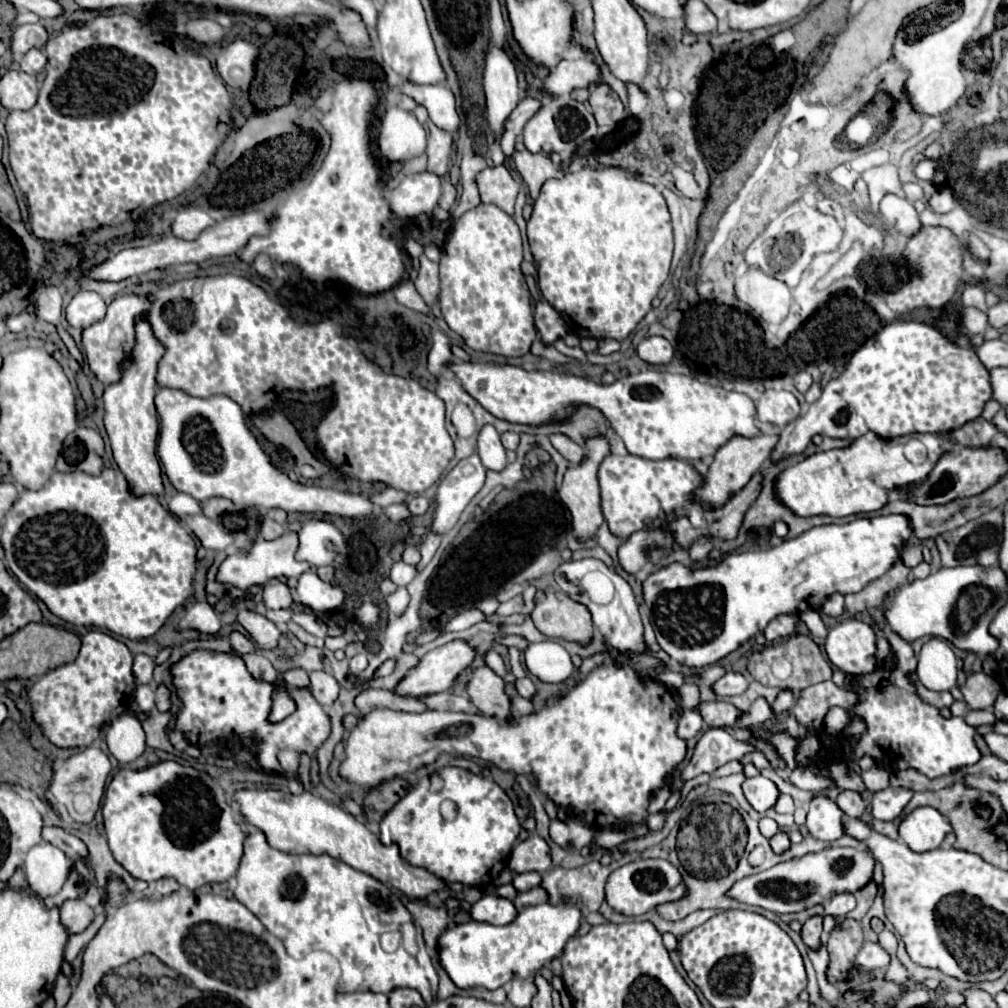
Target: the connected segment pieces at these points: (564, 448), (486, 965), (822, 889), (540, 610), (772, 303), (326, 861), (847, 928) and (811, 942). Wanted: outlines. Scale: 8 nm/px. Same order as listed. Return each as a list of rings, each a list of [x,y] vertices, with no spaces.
[[[550,434],[548,438],[550,438],[552,446],[554,446],[566,460],[570,460],[572,464],[578,464],[578,462],[582,460],[582,456],[584,456],[582,446],[578,446],[576,442],[572,442],[568,436],[564,436],[564,434]]]
[[[538,904],[526,906],[506,926],[494,926],[486,922],[464,922],[446,928],[438,940],[440,966],[446,970],[450,980],[462,988],[488,988],[496,990],[510,982],[514,974],[520,978],[534,976],[546,962],[560,956],[568,938],[576,934],[582,922],[582,908],[578,904]]]
[[[828,848],[816,854],[806,854],[804,858],[798,860],[782,862],[766,872],[752,874],[744,880],[738,880],[726,894],[736,902],[748,906],[762,906],[778,914],[800,912],[804,908],[828,900],[832,894],[856,892],[864,888],[872,878],[872,870],[874,870],[874,858],[868,850]]]
[[[548,592],[534,608],[532,620],[544,636],[578,642],[582,646],[590,644],[594,634],[588,610],[582,604],[572,602],[564,592]]]
[[[754,266],[736,280],[736,296],[766,322],[782,322],[792,300],[784,282]]]
[[[254,830],[244,842],[234,896],[268,928],[268,932],[284,942],[290,956],[304,956],[314,950],[332,954],[342,966],[340,992],[370,990],[388,994],[394,988],[414,988],[426,1004],[438,1000],[438,974],[418,928],[418,952],[414,956],[404,948],[392,954],[382,950],[380,934],[390,930],[402,932],[402,928],[412,922],[412,916],[396,898],[394,890],[376,878],[328,854],[284,854],[270,848],[264,834]]]
[[[846,918],[842,924],[834,926],[834,930],[828,936],[826,948],[830,954],[830,966],[828,966],[828,980],[836,982],[846,978],[848,970],[854,966],[854,958],[858,950],[862,948],[864,934],[860,922]]]
[[[812,916],[802,924],[802,940],[810,948],[818,948],[820,934],[822,934],[822,916]]]

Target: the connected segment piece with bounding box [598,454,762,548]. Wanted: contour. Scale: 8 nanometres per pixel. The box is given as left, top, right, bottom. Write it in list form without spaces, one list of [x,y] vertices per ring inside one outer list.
[[[606,456],[598,470],[600,490],[602,490],[602,512],[610,530],[622,540],[632,532],[646,526],[664,526],[670,524],[670,530],[676,532],[678,548],[688,548],[700,536],[716,536],[730,540],[736,536],[744,512],[760,494],[762,474],[756,472],[750,482],[726,502],[724,508],[708,510],[706,504],[698,504],[692,498],[692,490],[702,484],[702,476],[684,460],[666,458],[666,460],[644,460],[640,456]]]

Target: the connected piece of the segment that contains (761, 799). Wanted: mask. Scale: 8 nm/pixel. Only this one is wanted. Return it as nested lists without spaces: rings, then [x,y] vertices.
[[[756,776],[756,778],[748,778],[744,784],[744,794],[748,798],[748,802],[752,804],[752,808],[756,812],[766,812],[768,808],[772,808],[780,796],[780,790],[776,788],[776,784],[764,776]]]

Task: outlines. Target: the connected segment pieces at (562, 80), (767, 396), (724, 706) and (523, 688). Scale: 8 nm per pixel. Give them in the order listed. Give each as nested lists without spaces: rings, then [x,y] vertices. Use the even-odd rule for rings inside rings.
[[[588,58],[578,60],[562,60],[544,82],[544,88],[550,94],[562,96],[570,94],[574,88],[590,88],[592,84],[600,84],[602,70],[596,62]]]
[[[766,390],[762,398],[756,402],[756,410],[758,420],[772,422],[778,428],[796,420],[802,412],[796,396],[786,390]]]
[[[714,700],[714,702],[700,702],[698,712],[702,714],[704,722],[710,728],[724,728],[724,726],[734,726],[736,718],[742,714],[736,710],[732,704],[724,700]]]
[[[520,678],[520,680],[516,680],[516,690],[518,690],[518,694],[520,694],[522,698],[532,698],[532,696],[536,694],[536,686],[532,684],[530,678]]]

